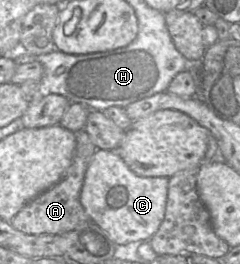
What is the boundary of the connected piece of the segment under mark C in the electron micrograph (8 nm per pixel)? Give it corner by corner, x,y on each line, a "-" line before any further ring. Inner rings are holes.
97,149
86,170
80,201
90,220
103,229
118,246
150,241
159,230
168,198
167,177
135,174
117,151

